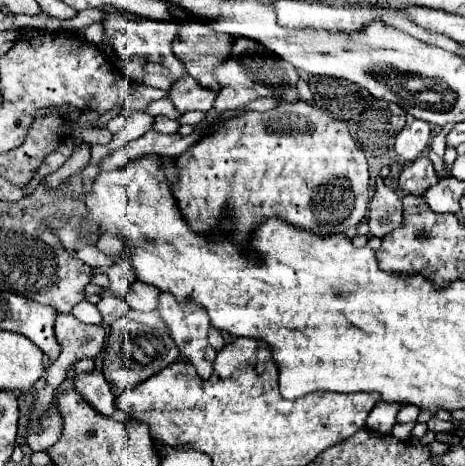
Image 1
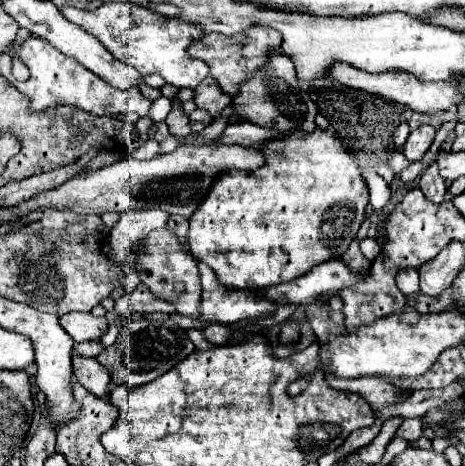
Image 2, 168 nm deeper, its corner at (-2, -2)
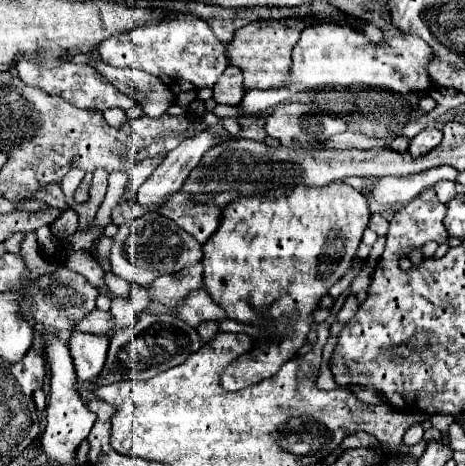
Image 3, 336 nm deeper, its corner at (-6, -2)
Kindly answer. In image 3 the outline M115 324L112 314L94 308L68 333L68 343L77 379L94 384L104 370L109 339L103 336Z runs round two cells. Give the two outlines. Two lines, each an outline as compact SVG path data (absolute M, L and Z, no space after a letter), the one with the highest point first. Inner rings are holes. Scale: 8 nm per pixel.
M94 308L81 321L77 321L77 324L74 325L74 330L103 336L114 324L111 313Z
M71 330L68 343L77 379L94 384L104 370L109 339L93 333Z

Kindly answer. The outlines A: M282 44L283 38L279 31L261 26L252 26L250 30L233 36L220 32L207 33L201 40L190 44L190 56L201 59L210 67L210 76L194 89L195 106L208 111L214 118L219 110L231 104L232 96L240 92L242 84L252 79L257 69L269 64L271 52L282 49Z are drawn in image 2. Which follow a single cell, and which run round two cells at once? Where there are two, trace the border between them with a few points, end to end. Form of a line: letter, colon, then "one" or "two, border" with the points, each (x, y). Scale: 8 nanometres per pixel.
A: two, border (210, 76), (219, 86), (231, 96)

